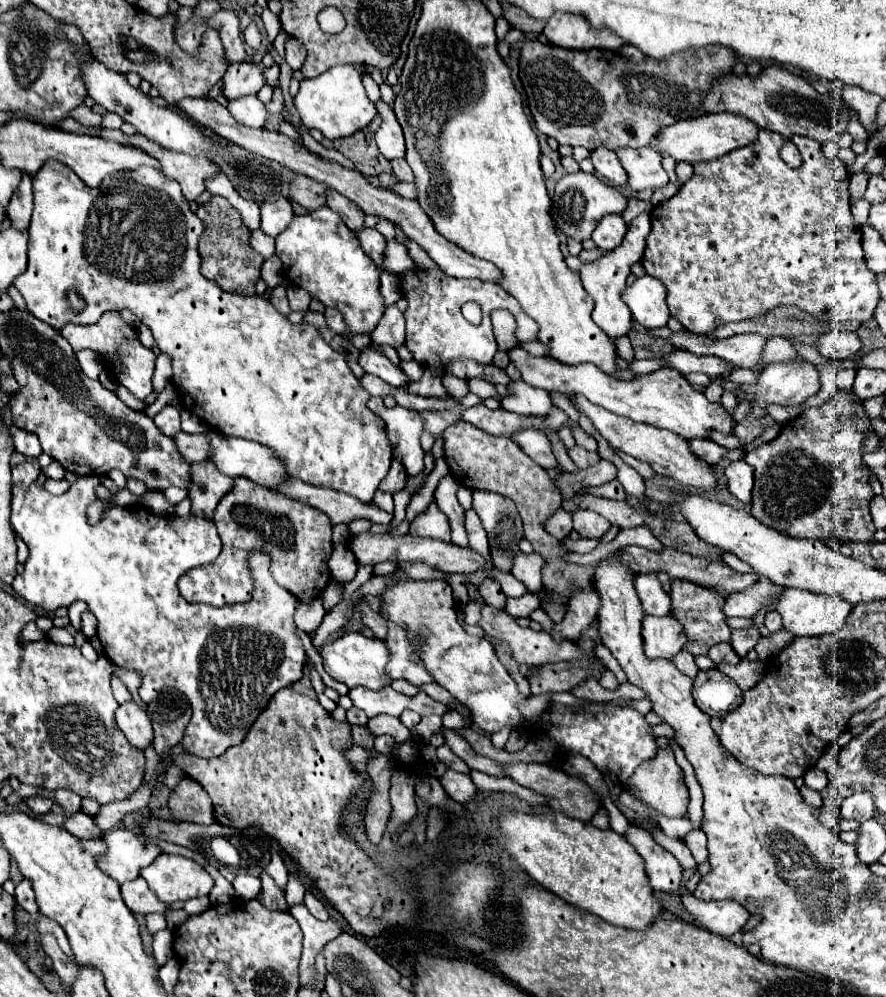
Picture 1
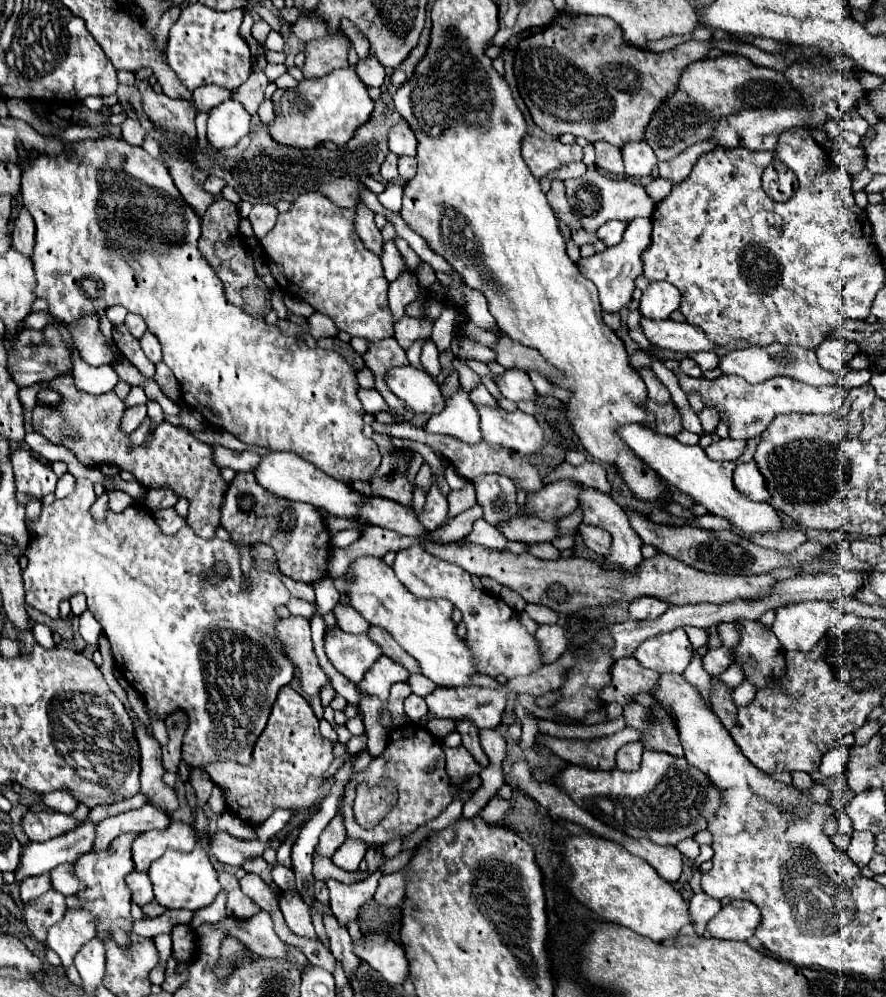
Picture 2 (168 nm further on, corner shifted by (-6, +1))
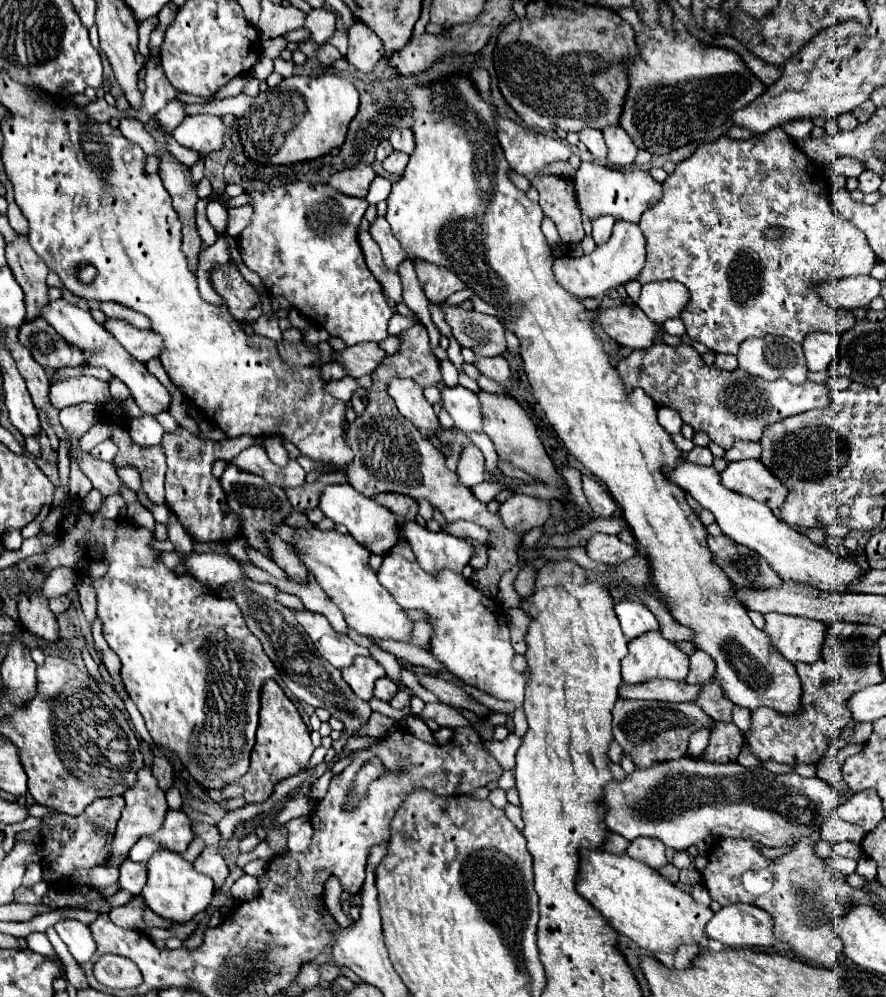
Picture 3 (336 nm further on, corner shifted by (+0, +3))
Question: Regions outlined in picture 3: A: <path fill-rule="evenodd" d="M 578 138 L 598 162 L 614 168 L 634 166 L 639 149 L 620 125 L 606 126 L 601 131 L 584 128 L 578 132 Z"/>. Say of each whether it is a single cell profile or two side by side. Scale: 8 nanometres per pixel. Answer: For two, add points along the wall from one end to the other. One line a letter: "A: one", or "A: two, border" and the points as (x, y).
A: two, border (601, 130), (606, 146), (606, 161)

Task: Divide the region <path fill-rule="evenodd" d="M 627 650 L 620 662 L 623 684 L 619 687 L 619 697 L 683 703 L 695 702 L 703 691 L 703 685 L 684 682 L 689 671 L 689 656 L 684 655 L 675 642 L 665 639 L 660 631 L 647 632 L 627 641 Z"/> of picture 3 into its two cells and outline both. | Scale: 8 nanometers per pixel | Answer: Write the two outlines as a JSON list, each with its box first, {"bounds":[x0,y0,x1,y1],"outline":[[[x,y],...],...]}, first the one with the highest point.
[{"bounds":[620,631,689,685],"outline":[[[651,631],[627,641],[625,658],[620,662],[621,678],[625,685],[637,685],[655,678],[668,681],[684,681],[689,671],[689,656],[676,647],[675,642],[665,639],[660,631]]]},{"bounds":[619,678,703,702],"outline":[[[655,678],[637,685],[621,684],[619,697],[670,702],[695,702],[703,691],[703,685],[689,685],[684,681],[668,681]]]}]

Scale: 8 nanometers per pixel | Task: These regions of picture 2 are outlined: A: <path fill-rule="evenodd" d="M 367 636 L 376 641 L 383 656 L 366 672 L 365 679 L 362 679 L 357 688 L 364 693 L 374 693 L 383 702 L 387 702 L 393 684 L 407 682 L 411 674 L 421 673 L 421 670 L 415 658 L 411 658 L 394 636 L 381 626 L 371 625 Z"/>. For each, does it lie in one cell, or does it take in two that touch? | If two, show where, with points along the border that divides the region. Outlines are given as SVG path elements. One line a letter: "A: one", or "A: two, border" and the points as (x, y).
A: two, border (383, 655), (388, 655), (401, 663), (411, 673)

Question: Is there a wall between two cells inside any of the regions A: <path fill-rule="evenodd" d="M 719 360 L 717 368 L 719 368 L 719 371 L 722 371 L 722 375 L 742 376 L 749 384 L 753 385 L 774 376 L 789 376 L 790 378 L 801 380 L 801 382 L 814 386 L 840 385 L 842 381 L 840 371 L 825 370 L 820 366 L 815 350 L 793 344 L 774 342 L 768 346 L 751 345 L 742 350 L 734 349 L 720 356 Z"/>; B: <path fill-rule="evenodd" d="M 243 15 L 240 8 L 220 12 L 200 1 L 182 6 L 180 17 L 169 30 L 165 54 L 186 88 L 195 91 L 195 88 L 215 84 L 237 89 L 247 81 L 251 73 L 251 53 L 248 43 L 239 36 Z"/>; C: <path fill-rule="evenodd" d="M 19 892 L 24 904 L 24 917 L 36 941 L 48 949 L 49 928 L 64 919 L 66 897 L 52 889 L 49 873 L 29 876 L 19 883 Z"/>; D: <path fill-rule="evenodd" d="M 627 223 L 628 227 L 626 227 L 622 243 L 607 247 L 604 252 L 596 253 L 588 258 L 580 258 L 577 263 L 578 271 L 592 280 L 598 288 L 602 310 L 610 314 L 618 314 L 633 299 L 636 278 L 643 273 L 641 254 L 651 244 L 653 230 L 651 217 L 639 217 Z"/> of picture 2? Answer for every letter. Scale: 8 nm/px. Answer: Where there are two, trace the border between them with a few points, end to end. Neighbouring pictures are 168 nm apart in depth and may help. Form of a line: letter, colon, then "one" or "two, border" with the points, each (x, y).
A: one
B: one
C: two, border (51, 889), (38, 896), (25, 903)
D: one

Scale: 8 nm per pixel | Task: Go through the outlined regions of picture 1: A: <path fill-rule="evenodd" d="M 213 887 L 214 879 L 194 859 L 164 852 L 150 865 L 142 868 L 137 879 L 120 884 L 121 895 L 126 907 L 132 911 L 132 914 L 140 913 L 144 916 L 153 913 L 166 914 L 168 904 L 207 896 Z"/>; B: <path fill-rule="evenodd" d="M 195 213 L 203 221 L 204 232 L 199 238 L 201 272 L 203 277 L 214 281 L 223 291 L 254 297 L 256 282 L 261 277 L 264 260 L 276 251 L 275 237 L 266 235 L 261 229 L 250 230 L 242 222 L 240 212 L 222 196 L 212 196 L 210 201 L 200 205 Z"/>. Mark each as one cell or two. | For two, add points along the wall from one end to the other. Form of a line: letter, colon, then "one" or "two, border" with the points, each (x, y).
A: two, border (139, 876), (142, 877), (147, 886), (166, 906)
B: two, border (251, 232), (248, 242), (263, 260)

